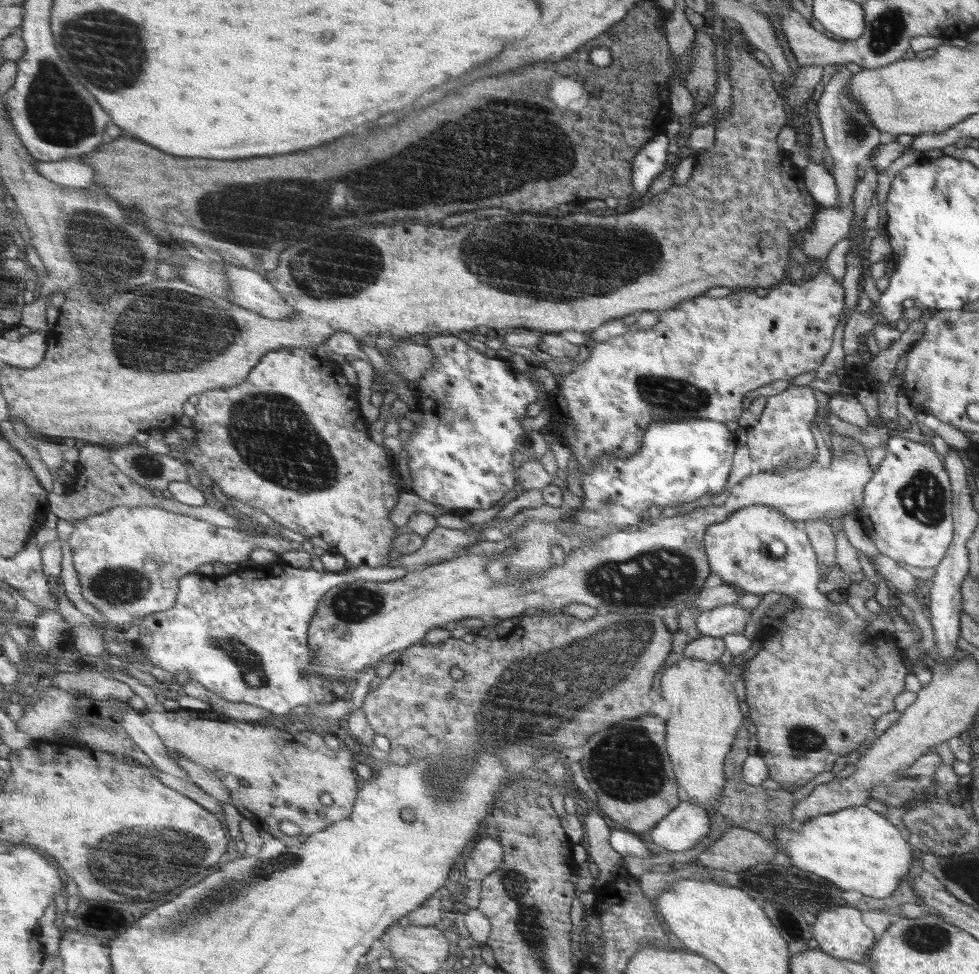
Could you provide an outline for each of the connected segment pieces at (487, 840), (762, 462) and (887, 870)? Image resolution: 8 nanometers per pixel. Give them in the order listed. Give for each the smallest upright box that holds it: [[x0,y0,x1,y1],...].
[[464,834,503,881],[747,386,818,473],[777,805,912,899]]

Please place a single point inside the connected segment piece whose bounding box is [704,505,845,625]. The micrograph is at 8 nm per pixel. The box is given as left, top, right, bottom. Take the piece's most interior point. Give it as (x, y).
(758, 550)

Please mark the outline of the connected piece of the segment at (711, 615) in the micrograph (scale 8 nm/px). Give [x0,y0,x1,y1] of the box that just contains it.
[696,604,752,638]

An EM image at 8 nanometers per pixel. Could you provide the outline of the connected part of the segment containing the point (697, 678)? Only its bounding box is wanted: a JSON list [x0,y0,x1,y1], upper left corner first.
[660,657,742,812]

